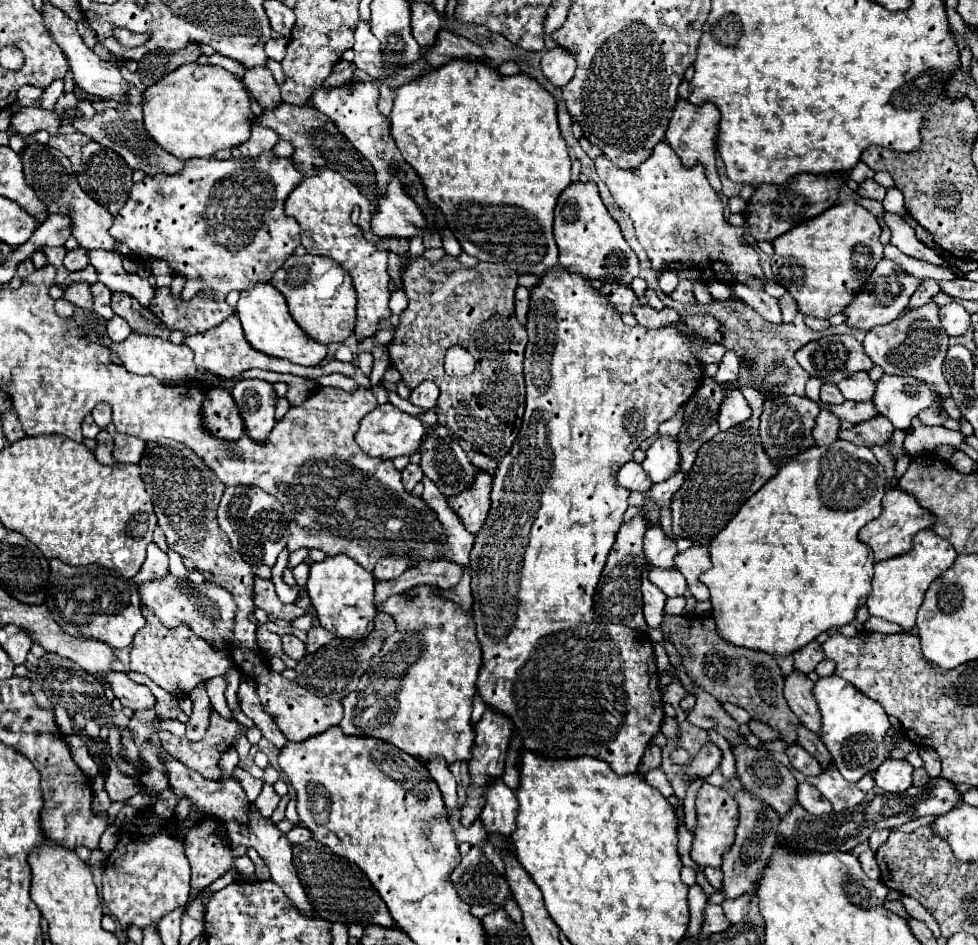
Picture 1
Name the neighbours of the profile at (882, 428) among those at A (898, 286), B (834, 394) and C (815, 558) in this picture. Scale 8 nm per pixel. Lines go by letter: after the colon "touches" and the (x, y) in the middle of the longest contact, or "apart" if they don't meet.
A: apart
B: apart
C: touches (853, 442)

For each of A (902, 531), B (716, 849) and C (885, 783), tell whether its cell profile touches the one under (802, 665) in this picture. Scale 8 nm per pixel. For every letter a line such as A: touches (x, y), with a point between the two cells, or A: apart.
A: apart
B: apart
C: apart

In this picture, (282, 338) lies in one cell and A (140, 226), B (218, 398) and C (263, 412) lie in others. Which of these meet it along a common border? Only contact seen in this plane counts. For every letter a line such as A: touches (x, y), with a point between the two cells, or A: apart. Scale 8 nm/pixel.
A: touches (253, 283)
B: apart
C: apart

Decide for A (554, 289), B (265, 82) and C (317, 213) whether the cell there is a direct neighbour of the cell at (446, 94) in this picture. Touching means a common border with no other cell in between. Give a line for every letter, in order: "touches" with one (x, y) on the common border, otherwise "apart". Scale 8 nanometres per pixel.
A: touches (548, 270)
B: apart
C: apart

